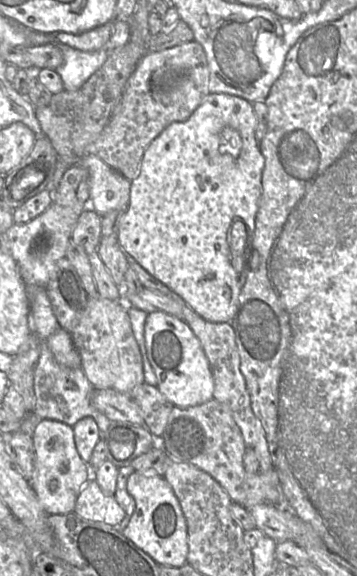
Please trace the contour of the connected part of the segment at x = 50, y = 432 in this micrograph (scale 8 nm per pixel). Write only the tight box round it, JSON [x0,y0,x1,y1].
[30,419,91,514]

